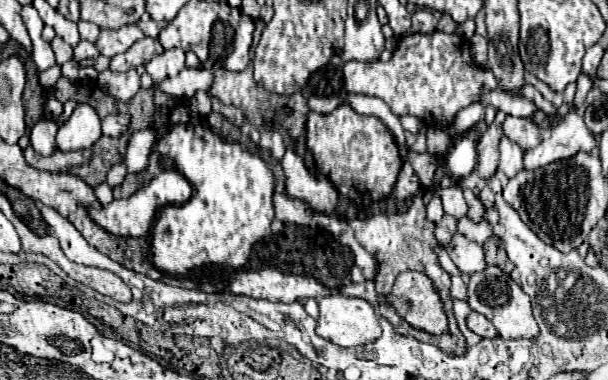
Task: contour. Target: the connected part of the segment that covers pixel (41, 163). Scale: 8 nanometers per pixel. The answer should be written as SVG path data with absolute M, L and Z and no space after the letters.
M27 146L23 152L29 166L37 170L49 170L49 172L69 172L71 168L75 168L75 164L85 164L93 156L91 150L79 150L79 152L57 150L51 156L41 156L31 146Z

